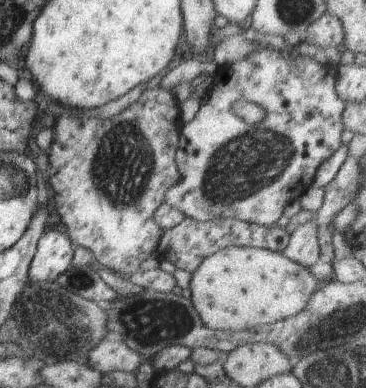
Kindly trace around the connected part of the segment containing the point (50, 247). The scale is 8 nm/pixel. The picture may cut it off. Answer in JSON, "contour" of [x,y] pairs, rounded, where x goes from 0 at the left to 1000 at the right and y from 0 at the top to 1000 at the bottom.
{"contour":[[[128,593],[107,624],[96,660],[79,680],[74,716],[85,729],[150,724],[189,688],[199,686],[199,652],[210,637],[194,624],[189,603],[169,593]]]}

